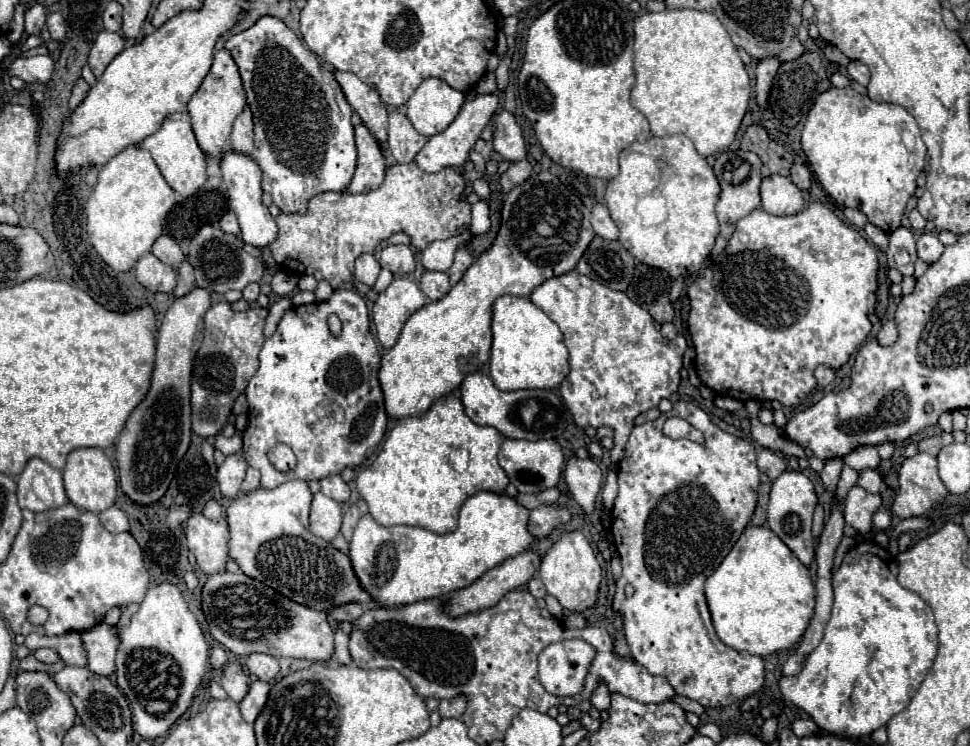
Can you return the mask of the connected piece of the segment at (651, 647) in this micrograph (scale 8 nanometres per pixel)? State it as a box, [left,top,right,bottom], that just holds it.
[612,401,764,707]

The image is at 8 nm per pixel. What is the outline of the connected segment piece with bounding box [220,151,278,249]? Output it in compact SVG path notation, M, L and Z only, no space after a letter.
M228 151L228 153L224 153L220 169L222 169L222 177L224 177L224 183L226 183L226 189L228 189L230 209L236 213L238 223L240 223L242 241L250 243L250 245L254 245L258 249L268 247L276 239L278 227L276 227L276 221L270 215L268 207L262 203L262 187L260 187L262 171L260 171L260 167L256 165L256 161L252 157Z

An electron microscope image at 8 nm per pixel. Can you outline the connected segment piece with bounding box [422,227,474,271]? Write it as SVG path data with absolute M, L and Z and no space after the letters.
M464 227L462 233L444 239L444 241L432 241L424 253L422 253L422 265L428 271L448 271L454 259L456 249L460 247L460 241L470 241L474 237L474 233L470 231L470 227Z

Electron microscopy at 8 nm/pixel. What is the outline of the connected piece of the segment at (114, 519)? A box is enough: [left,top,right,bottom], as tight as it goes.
[98,505,130,533]

